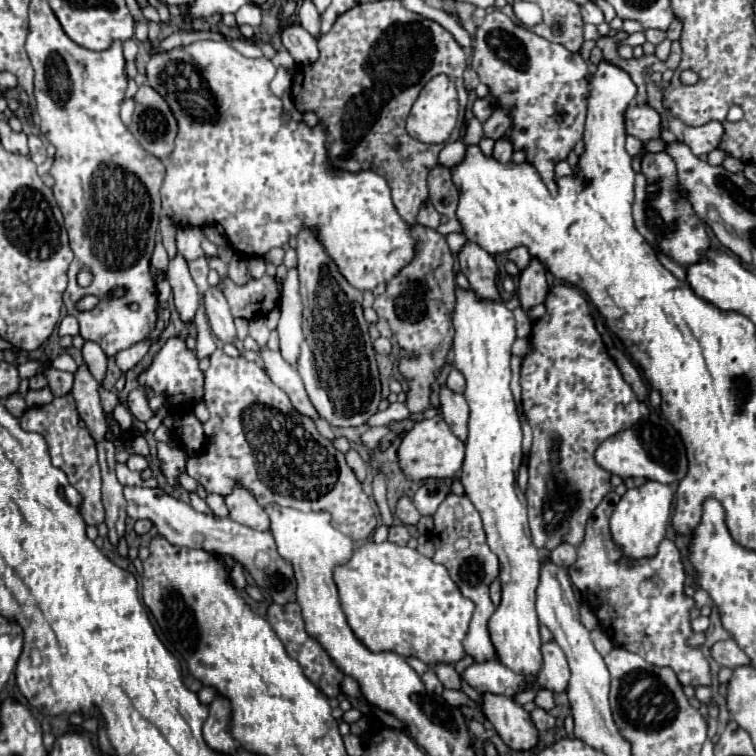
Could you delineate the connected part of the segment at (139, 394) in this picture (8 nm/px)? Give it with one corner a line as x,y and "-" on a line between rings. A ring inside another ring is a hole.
133,389
127,397
127,407
133,413
133,417
137,421
149,421
151,419
151,411
149,411
149,403
147,403
147,395
143,389

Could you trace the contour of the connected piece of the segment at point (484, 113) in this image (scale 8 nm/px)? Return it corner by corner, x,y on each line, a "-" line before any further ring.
477,99
477,101
475,101
475,105
473,105
473,115
475,115
481,123
485,123
491,113
493,113
493,105
491,105
487,99

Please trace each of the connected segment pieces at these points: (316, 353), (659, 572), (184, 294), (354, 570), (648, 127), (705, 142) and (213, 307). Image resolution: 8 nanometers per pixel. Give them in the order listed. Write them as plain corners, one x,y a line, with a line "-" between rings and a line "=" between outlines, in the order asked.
313,229
297,233
297,259
301,297
305,303
305,343
299,359
299,375
319,415
335,427
363,425
377,413
381,403
381,381
375,351
369,339
369,325
363,317
363,293
349,285
=
611,491
599,503
599,507
593,511
593,515
589,517
587,529
585,529
585,539
577,547
577,561
573,563
573,567
569,567
569,577
571,577
573,585
581,591
583,601
595,613
599,627
609,635
609,639
615,645
625,647
633,653
639,653
645,661
649,661
657,667
671,667
683,685
693,685
693,687
711,685
711,667
709,667
707,657
703,655
703,647
687,645
687,639
693,635
691,611
695,607
695,599
687,597
683,591
685,569
683,569
683,561
681,561
681,553
679,553
677,545
671,539
663,539
653,557
625,559
623,551
617,547
617,543
613,541
611,531
609,531
609,517
611,517
617,501
619,501
619,495
615,491
=
177,253
167,267
165,273
167,281
171,283
173,297
175,297
175,307
185,323
189,323
195,317
195,311
199,307
199,291
197,285
191,279
191,273
187,269
187,261
181,253
=
369,541
353,553
347,565
337,567
335,583
349,627
373,653
391,651
401,657
417,657
427,665
455,665
467,655
463,639
475,605
451,583
443,565
419,551
389,541
=
631,105
625,113
627,135
633,135
641,141
651,141
661,135
661,117
649,105
=
709,121
701,127
685,127
683,131
683,143
691,147
695,155
711,153
713,149
719,147
721,137
723,137
723,125
719,121
=
209,287
203,295
205,303
205,313
211,323
213,333
223,341
223,343
235,343
235,325
233,325
233,315
229,311
225,295
219,291
219,287

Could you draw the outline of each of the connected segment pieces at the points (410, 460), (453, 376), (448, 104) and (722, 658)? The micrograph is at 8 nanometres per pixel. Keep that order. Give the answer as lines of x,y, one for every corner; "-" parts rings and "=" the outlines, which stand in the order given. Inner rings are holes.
435,415
433,419
423,419
415,423
413,429
403,437
397,449
397,461
409,481
417,483
423,479
451,479
459,473
463,465
463,453
465,443
453,435
441,415
=
451,369
449,377
447,377
447,385
451,391
457,391
457,393
463,393
465,391
465,377
461,375
461,371
457,369
=
435,75
419,93
409,117
407,133
423,143
445,143
457,123
457,89
447,75
=
733,639
715,643
713,649
711,649
711,655
715,657
717,663
721,663
723,667
729,667
729,669
751,665
751,659
739,649
739,645

